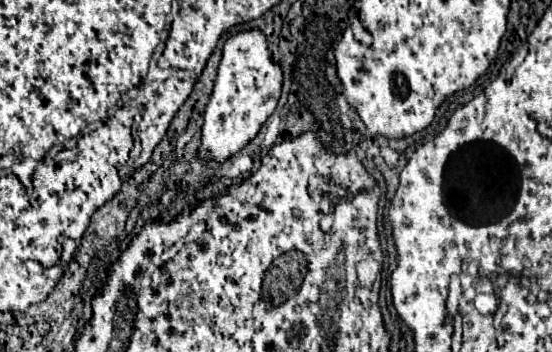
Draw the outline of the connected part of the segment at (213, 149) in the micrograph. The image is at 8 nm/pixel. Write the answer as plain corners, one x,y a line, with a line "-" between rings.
252,29
248,33
238,33
230,37
224,45
214,91
204,111
198,159
224,163
234,153
242,151
258,135
264,121
274,113
280,99
280,89
282,71
268,53
264,33
260,29

